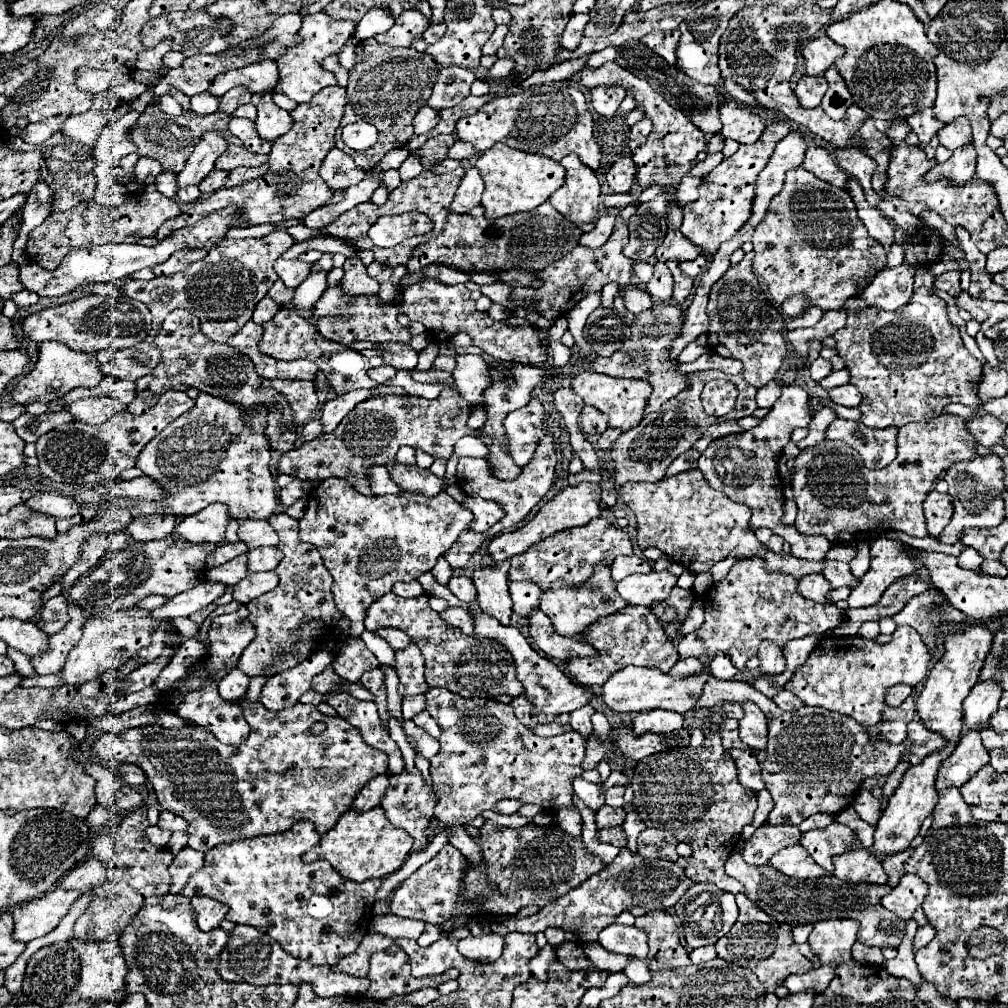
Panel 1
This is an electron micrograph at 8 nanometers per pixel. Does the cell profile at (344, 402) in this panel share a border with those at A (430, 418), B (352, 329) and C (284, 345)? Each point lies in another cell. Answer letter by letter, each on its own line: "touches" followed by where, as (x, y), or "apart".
A: touches (362, 402)
B: apart
C: touches (355, 389)

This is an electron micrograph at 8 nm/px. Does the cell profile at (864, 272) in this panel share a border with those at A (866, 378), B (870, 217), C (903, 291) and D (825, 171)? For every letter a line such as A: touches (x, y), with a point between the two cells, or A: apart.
A: touches (850, 297)
B: touches (867, 229)
C: touches (871, 281)
D: touches (820, 178)

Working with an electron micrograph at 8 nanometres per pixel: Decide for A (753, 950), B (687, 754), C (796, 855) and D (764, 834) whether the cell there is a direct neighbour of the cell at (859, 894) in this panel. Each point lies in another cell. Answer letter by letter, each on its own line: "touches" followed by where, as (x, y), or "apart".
A: touches (765, 912)
B: touches (732, 876)
C: touches (794, 876)
D: touches (751, 863)

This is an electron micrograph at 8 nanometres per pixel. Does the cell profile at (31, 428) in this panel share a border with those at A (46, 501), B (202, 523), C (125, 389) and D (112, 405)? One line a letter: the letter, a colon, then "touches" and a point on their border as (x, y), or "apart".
A: apart
B: apart
C: touches (55, 410)
D: touches (69, 413)

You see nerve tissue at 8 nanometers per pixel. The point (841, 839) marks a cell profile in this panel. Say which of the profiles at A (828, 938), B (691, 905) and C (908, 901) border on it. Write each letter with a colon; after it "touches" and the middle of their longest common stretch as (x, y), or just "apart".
A: apart
B: apart
C: apart

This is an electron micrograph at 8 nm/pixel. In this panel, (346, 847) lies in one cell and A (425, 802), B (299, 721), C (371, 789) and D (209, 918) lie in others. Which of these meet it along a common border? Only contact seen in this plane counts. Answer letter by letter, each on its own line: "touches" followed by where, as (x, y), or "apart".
A: touches (396, 826)
B: touches (336, 822)
C: touches (364, 811)
D: apart

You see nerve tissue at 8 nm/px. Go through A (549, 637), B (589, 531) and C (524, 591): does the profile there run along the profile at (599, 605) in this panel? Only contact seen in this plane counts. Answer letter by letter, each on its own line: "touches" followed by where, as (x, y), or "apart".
A: touches (555, 627)
B: touches (576, 584)
C: touches (539, 599)

